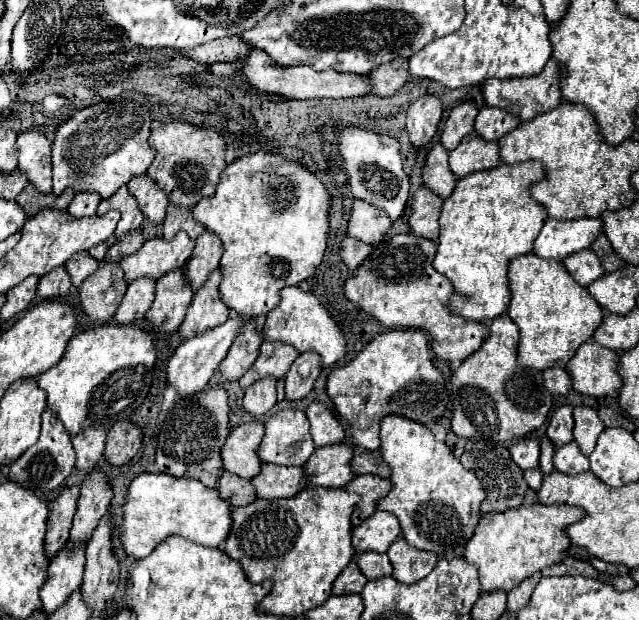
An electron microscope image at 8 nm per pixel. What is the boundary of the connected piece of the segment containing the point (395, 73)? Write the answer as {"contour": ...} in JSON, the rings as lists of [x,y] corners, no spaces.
{"contour":[[[393,60],[381,64],[367,74],[367,80],[371,82],[371,94],[377,96],[393,96],[407,82],[407,78],[407,60]]]}

